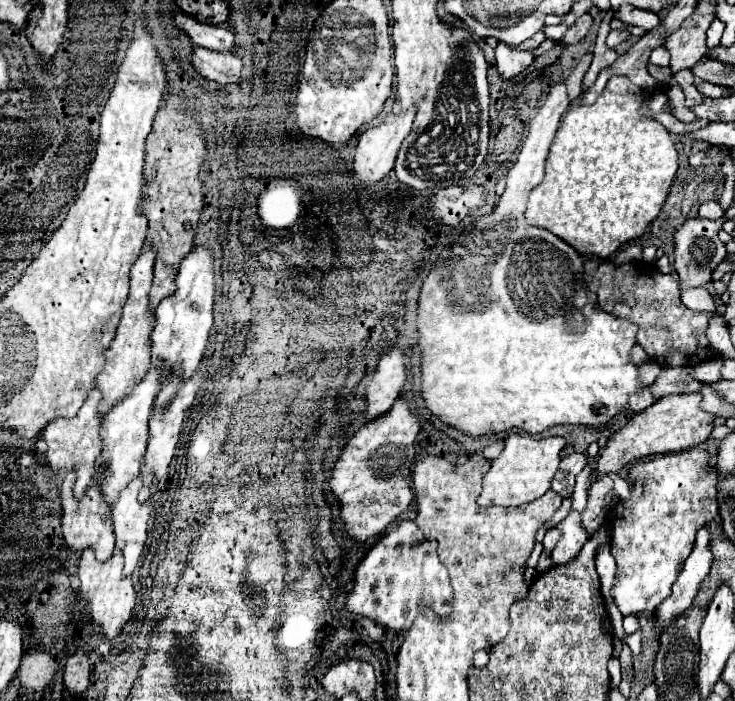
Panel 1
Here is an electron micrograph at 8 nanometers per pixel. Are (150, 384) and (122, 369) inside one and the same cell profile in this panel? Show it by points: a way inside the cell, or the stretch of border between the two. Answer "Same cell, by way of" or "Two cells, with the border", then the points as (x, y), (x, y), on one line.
Two cells, with the border (121, 400), (142, 380), (143, 375), (146, 375), (147, 369), (150, 369), (151, 365)

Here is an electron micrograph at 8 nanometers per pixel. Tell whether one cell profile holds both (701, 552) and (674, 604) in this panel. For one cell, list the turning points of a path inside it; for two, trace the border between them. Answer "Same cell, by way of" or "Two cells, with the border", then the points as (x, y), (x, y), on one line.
Same cell, by way of (681, 601)

